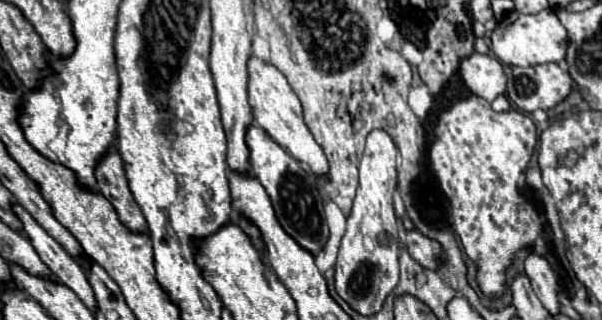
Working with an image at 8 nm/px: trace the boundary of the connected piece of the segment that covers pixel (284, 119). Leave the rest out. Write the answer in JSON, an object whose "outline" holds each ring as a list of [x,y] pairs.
{"outline":[[[252,57],[248,61],[248,99],[254,111],[254,123],[258,127],[262,127],[280,147],[284,147],[296,161],[302,161],[310,173],[318,175],[318,177],[326,177],[328,175],[328,159],[324,155],[324,149],[320,149],[320,145],[316,143],[316,139],[312,137],[306,121],[304,121],[304,113],[302,113],[302,103],[296,97],[296,93],[292,93],[292,87],[288,85],[286,77],[270,63],[262,63],[260,59]]]}

